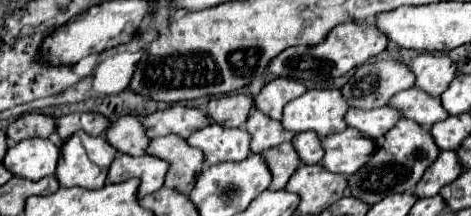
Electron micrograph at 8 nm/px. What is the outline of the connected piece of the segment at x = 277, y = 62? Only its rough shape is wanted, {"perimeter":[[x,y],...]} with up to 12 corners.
{"perimeter":[[372,23],[336,25],[284,49],[274,77],[328,81],[386,49]]}

